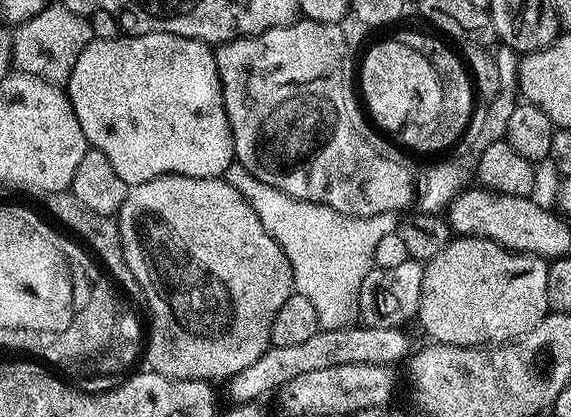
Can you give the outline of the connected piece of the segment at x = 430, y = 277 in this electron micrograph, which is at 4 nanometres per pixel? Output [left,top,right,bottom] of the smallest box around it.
[417,236,549,348]

